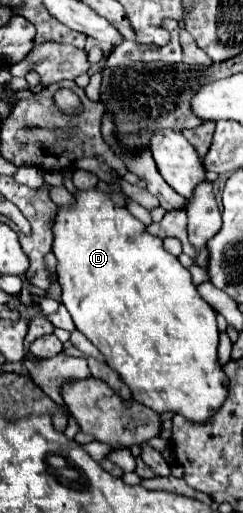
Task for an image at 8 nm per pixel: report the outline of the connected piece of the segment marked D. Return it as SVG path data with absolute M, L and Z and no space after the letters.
M87 171L73 173L73 185L77 187L75 203L73 205L59 205L59 211L53 219L53 253L57 257L57 277L59 277L59 285L61 285L61 303L67 307L77 331L81 331L105 355L107 365L123 377L123 381L131 387L131 393L139 403L143 403L145 407L151 407L157 413L177 411L177 413L185 415L187 419L191 419L195 423L203 423L211 417L211 413L219 410L219 407L225 401L225 397L227 397L227 375L217 365L219 331L217 331L215 311L211 309L211 305L205 299L201 299L197 295L197 287L191 281L191 273L179 263L177 257L173 257L171 253L167 253L163 249L163 239L151 235L147 231L147 225L143 225L137 217L133 217L129 213L129 209L119 207L111 199L109 193L99 193L97 183L99 183L99 179L97 179L95 173L87 173Z

